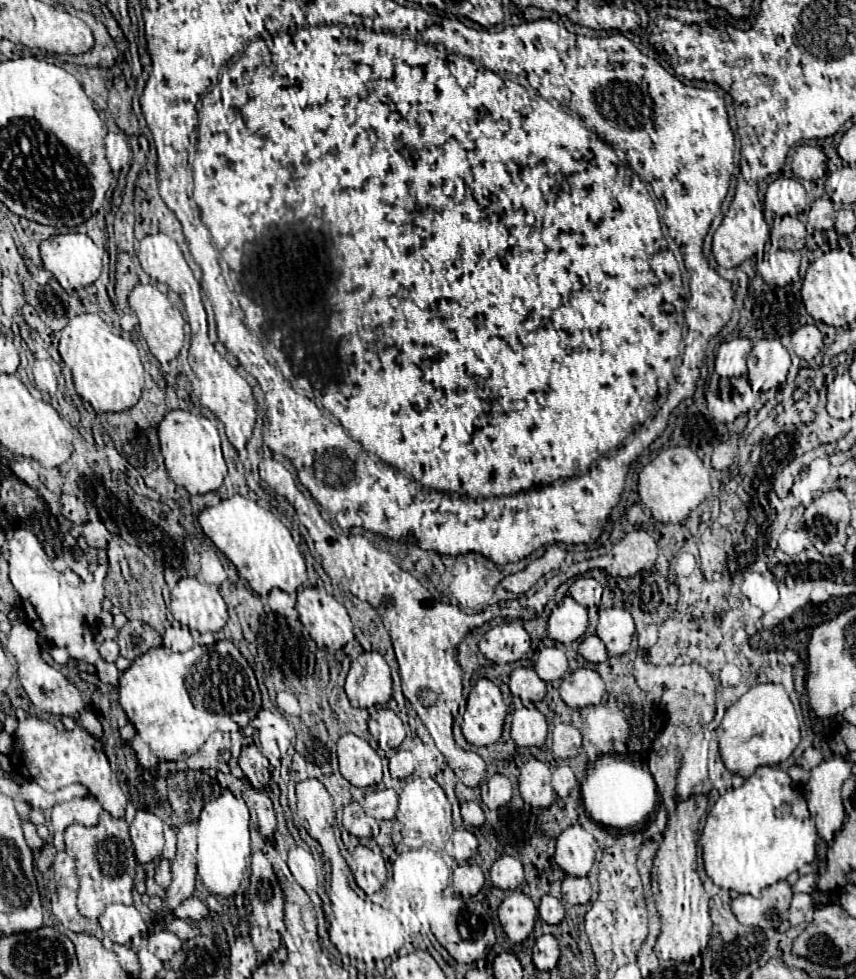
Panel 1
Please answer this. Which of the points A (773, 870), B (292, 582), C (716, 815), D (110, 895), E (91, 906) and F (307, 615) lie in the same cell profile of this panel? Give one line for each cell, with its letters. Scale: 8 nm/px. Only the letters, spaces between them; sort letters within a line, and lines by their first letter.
A C
B
D E
F

